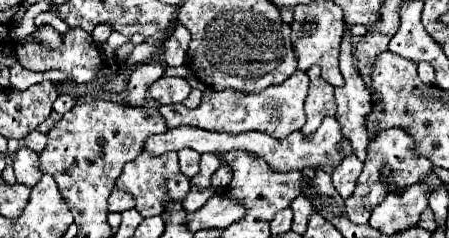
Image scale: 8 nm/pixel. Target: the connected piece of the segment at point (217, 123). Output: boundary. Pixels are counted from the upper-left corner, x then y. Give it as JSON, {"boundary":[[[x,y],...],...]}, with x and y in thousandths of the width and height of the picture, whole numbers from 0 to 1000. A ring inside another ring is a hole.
{"boundary":[[[661,294],[648,328],[639,328],[630,353],[595,361],[577,395],[546,395],[528,378],[492,378],[479,387],[470,370],[454,378],[452,412],[439,454],[416,454],[408,437],[363,437],[354,445],[354,471],[372,504],[376,538],[394,529],[439,529],[452,546],[483,546],[483,555],[550,555],[550,546],[581,546],[595,555],[608,580],[635,580],[657,546],[670,546],[679,529],[679,471],[675,429],[684,403],[688,328],[679,303]]]}

